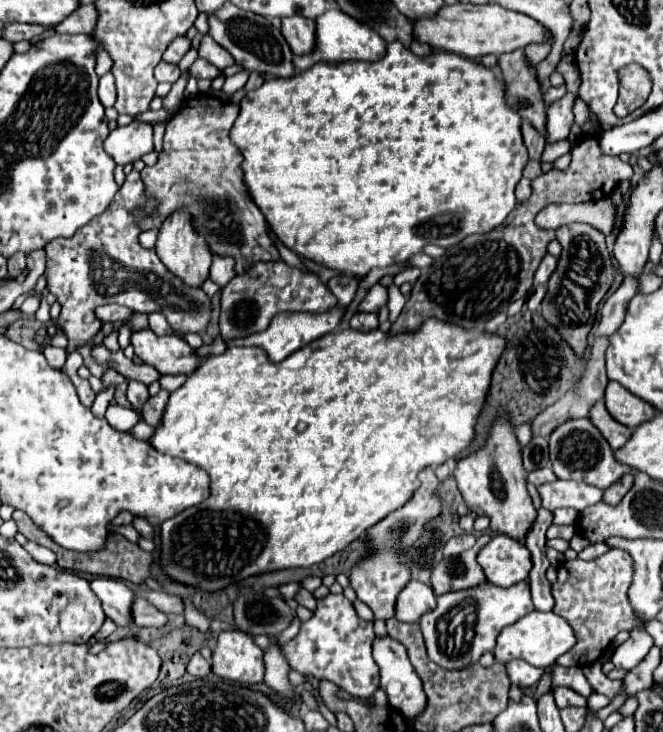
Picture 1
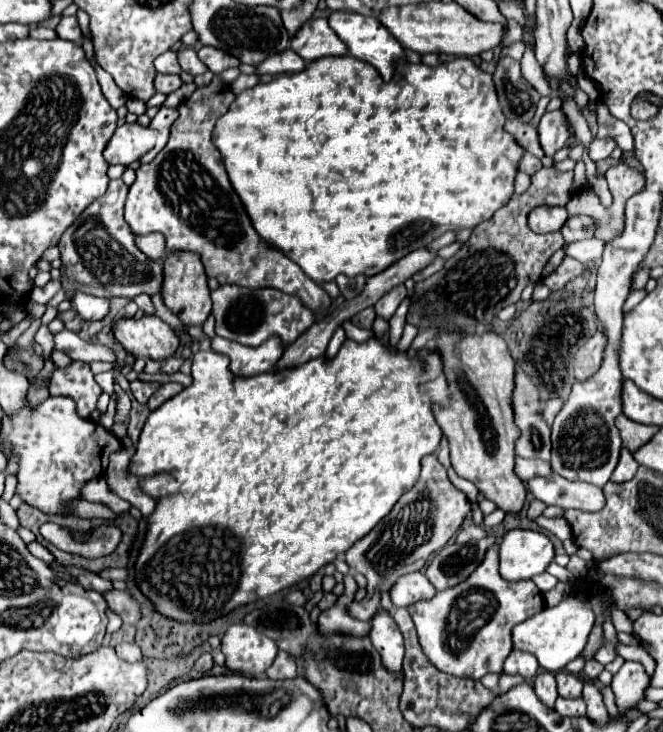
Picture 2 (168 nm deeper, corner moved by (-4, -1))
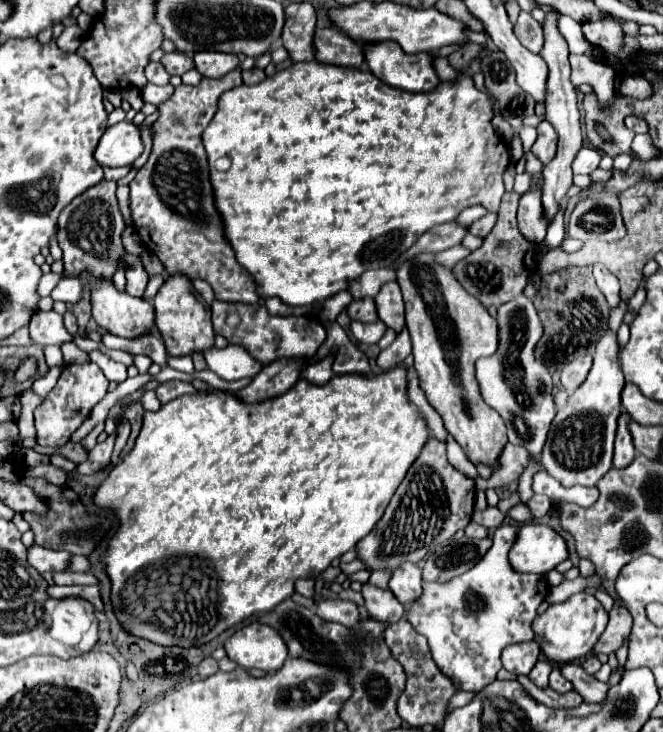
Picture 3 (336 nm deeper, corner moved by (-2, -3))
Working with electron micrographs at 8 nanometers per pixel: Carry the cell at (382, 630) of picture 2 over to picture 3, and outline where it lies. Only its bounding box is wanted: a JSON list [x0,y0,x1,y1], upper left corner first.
[362,583,404,625]

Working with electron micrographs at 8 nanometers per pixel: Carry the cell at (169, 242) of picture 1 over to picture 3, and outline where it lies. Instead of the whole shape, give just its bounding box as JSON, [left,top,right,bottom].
[154,275,216,357]

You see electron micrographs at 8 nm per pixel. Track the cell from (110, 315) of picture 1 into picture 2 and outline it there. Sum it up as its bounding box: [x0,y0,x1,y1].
[72,293,110,321]

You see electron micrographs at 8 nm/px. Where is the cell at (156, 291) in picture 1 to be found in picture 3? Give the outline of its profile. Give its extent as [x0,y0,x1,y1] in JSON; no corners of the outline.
[58,179,124,277]

